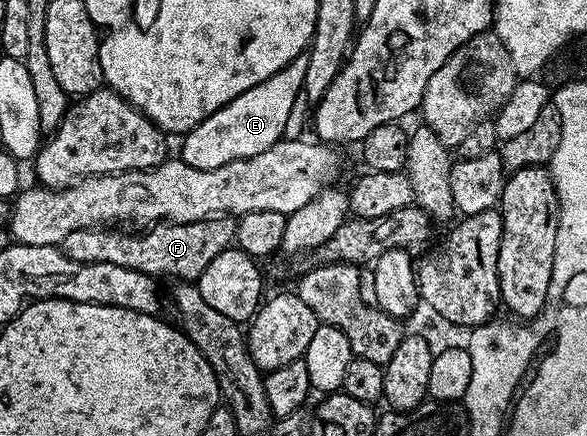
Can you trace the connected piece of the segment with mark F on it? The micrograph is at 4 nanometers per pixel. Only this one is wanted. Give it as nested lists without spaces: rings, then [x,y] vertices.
[[[216,217],[194,223],[159,222],[142,230],[145,231],[142,235],[117,230],[108,226],[78,229],[63,238],[61,251],[71,257],[71,261],[123,265],[123,269],[135,269],[144,275],[170,275],[173,281],[195,281],[219,253],[229,250],[237,225],[232,218]]]

